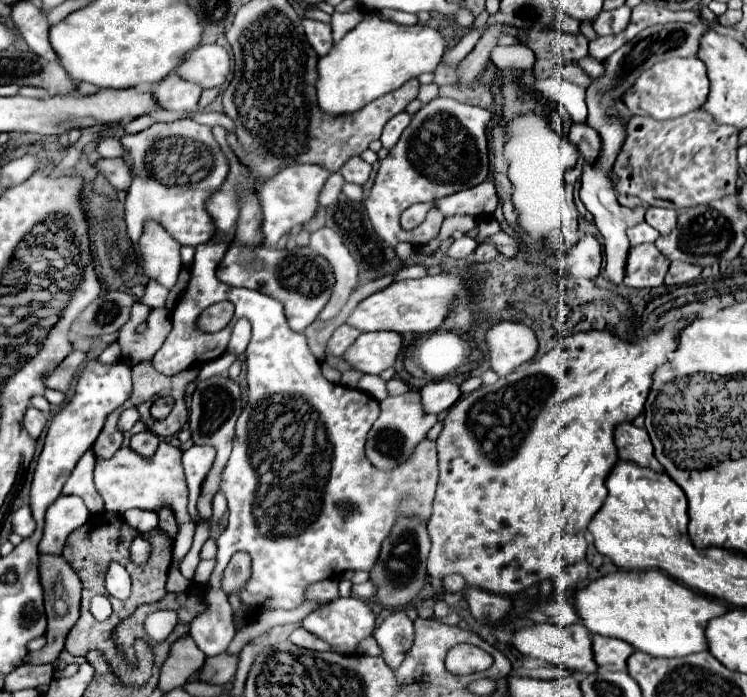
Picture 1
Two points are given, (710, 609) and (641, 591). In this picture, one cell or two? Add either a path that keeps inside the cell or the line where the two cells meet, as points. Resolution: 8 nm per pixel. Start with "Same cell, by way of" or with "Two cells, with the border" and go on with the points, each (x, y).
Same cell, by way of (659, 587)

